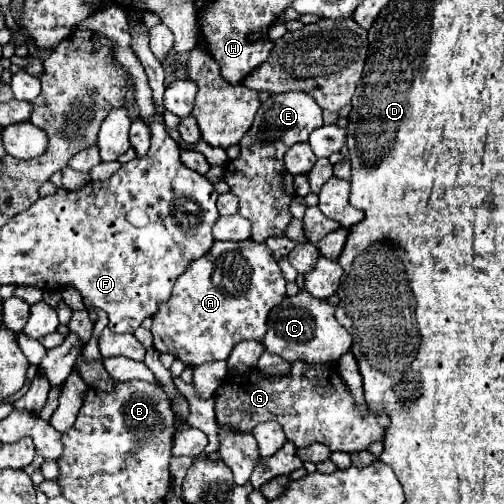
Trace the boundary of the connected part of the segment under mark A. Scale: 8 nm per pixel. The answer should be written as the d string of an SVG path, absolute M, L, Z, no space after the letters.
M252 239L236 241L236 243L234 243L234 241L214 241L214 245L210 247L210 251L208 251L204 257L200 257L198 261L192 261L192 263L188 265L188 269L176 279L176 285L174 285L174 291L172 291L170 299L164 301L164 303L160 303L160 305L158 305L158 313L152 315L152 329L150 329L150 331L152 331L152 335L154 335L154 347L156 347L160 353L170 353L172 357L184 361L188 367L198 367L198 365L202 365L202 363L228 359L228 355L230 355L230 351L232 351L232 347L234 347L236 343L240 343L240 341L250 341L250 339L254 339L254 341L262 341L262 339L264 339L264 333L266 333L266 317L268 317L270 309L272 309L274 305L278 305L284 297L286 297L286 279L282 277L282 271L280 271L280 267L278 267L278 263L274 261L272 253L268 251L268 247L266 247L264 243L256 243L256 241L252 241Z

